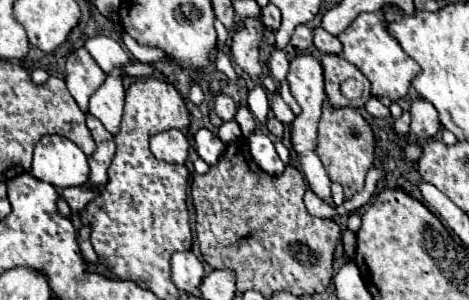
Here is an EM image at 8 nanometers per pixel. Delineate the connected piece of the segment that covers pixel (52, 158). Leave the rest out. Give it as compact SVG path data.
M45 135L35 145L31 175L57 189L79 187L89 179L89 165L85 153L73 141L59 135Z

